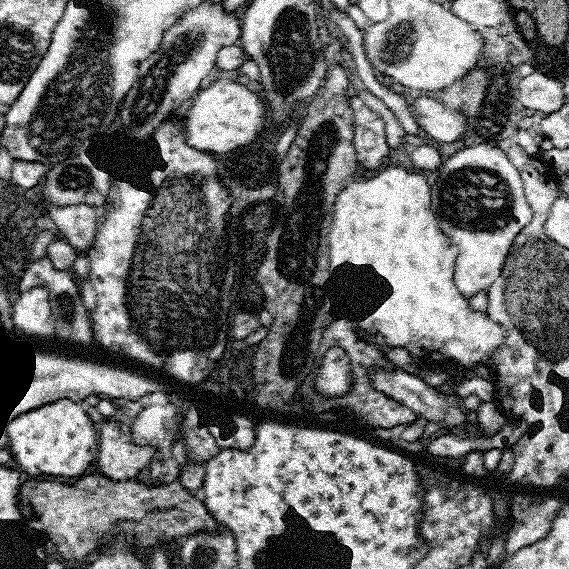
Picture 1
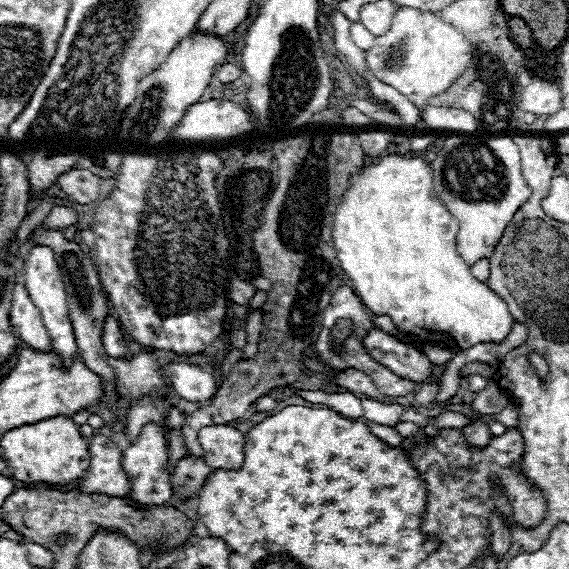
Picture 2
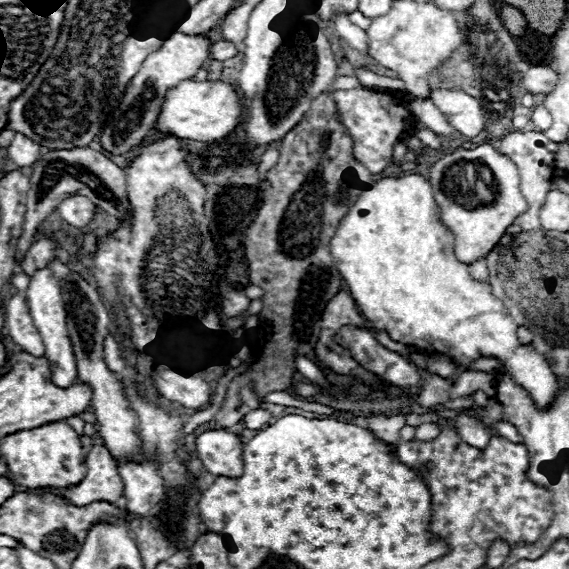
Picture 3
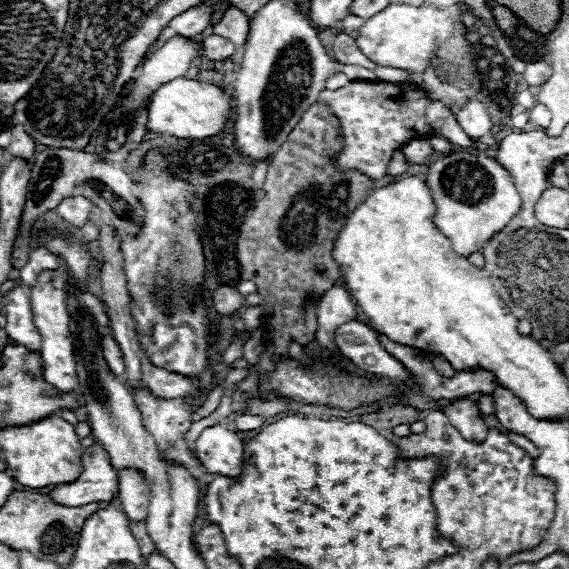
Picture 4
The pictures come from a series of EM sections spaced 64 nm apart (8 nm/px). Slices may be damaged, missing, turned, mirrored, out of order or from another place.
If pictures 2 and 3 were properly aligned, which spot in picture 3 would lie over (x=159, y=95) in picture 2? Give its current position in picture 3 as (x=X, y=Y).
(x=159, y=73)

